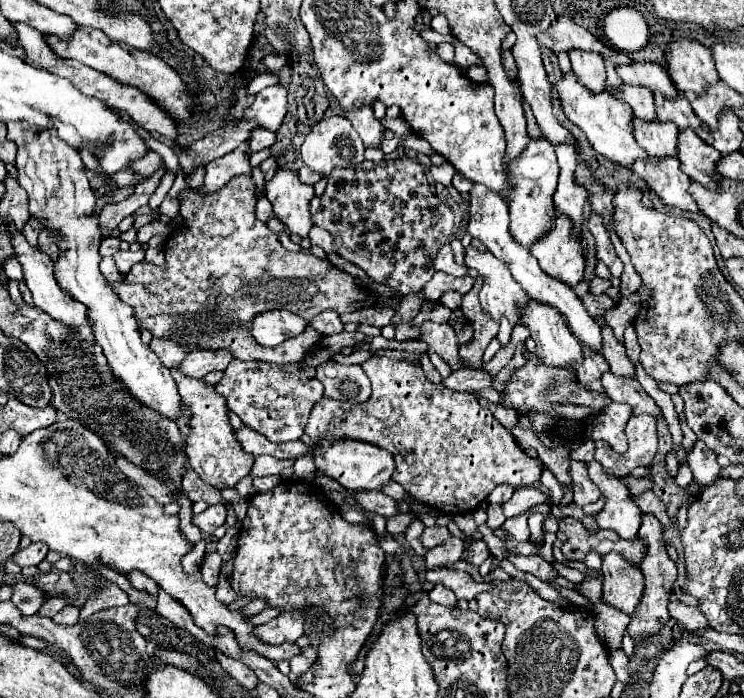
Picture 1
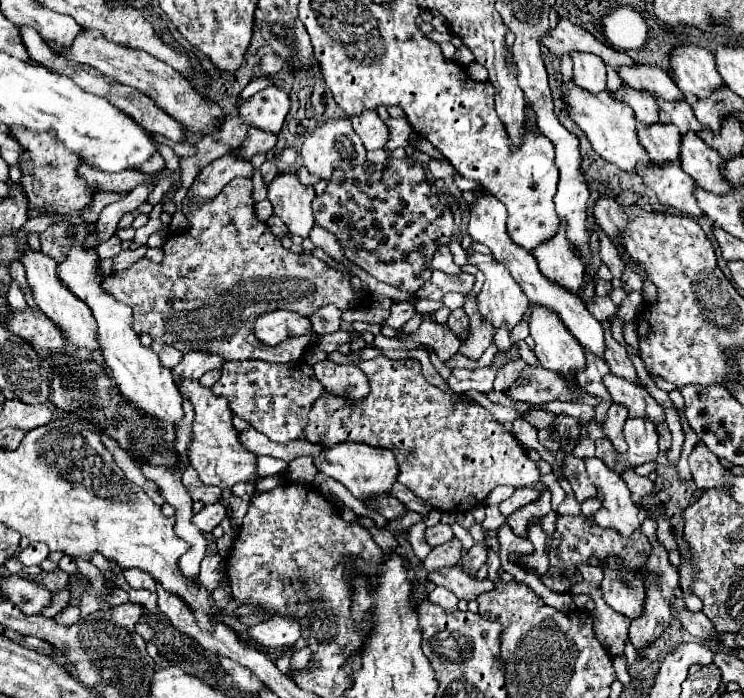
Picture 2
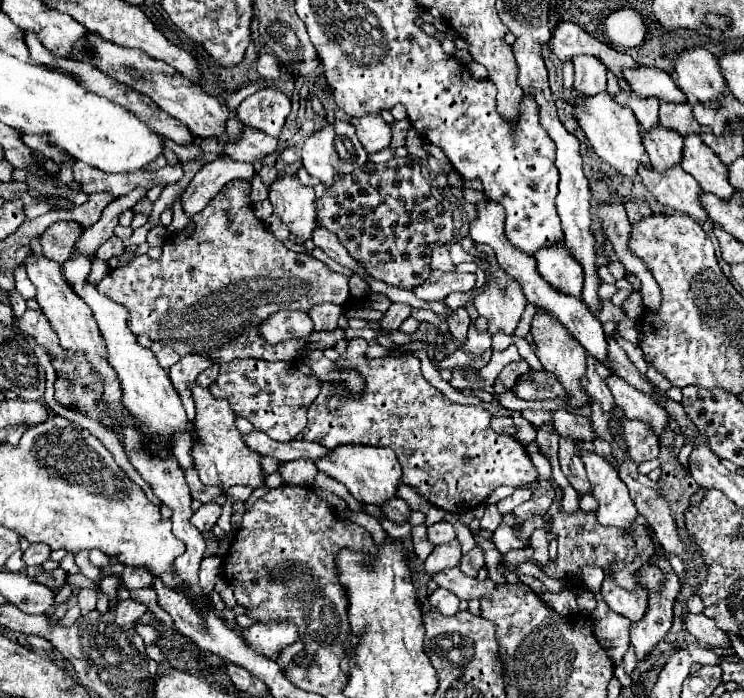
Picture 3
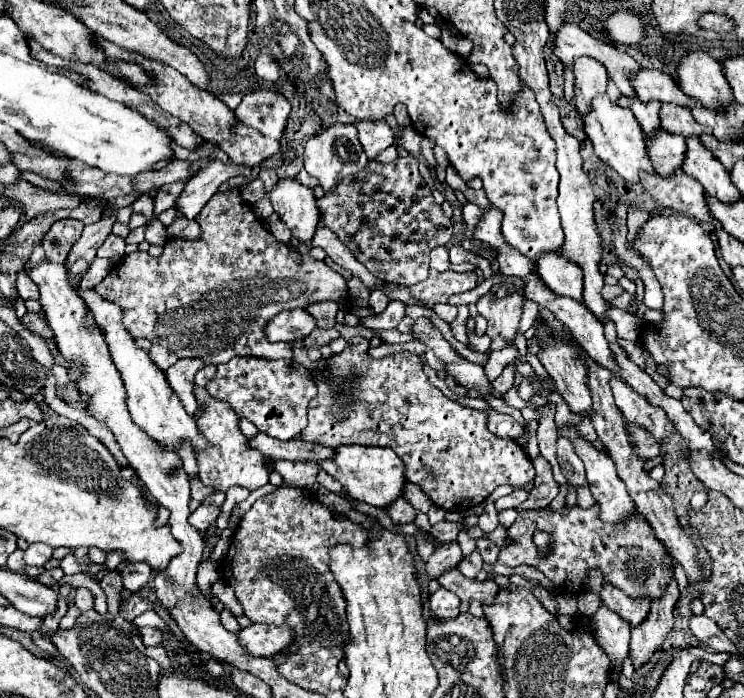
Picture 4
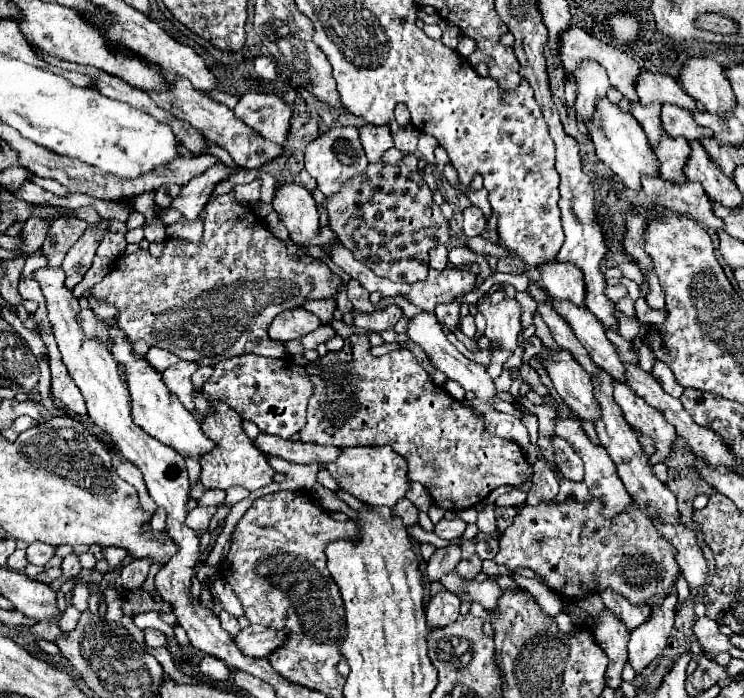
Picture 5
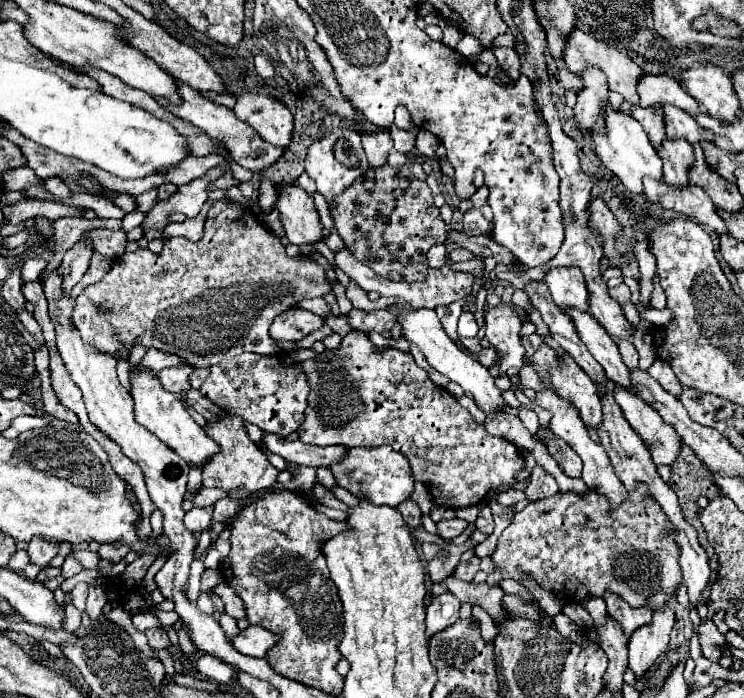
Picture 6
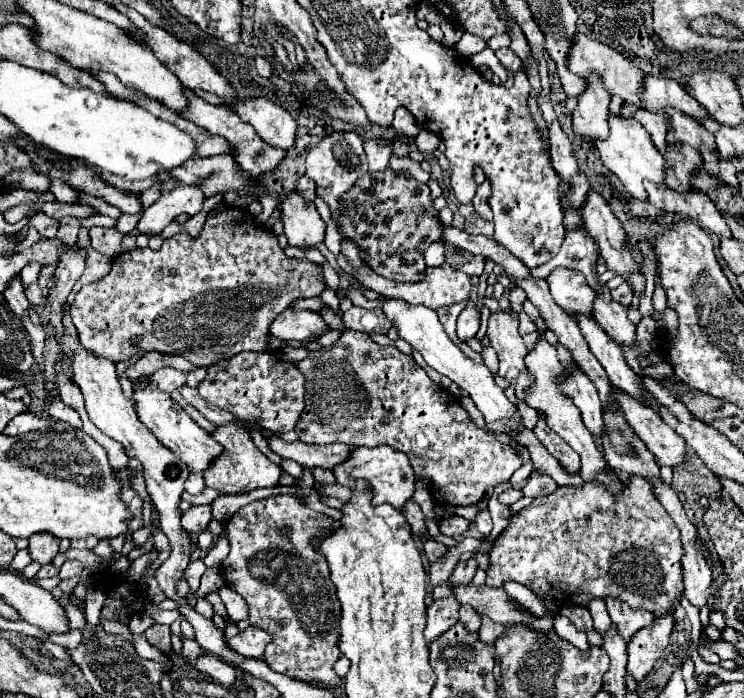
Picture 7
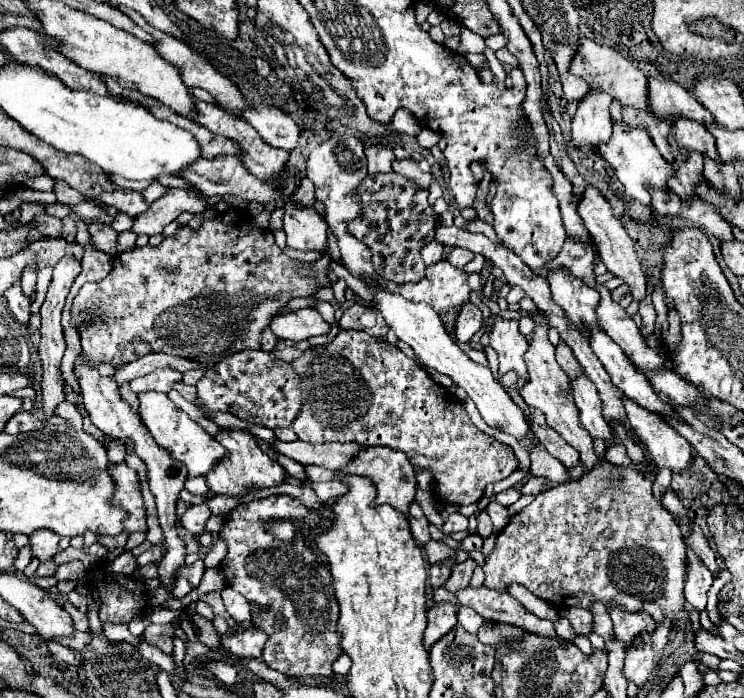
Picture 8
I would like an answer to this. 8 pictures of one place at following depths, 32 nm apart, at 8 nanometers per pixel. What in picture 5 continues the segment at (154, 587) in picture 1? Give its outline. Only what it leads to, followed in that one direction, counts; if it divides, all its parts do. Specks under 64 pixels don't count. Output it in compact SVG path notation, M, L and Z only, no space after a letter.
M136 558L132 564L124 566L124 570L122 570L122 586L128 588L128 590L140 588L144 584L144 580L146 580L150 564L152 564L150 558Z

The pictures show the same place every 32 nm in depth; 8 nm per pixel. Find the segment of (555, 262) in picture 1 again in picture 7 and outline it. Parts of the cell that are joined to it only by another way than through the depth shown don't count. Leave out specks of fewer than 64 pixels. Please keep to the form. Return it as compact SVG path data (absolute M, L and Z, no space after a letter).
M556 268L554 272L550 272L546 282L550 284L550 294L556 304L564 308L564 312L568 312L576 322L578 314L594 320L592 308L598 294L586 284L584 276L568 268Z

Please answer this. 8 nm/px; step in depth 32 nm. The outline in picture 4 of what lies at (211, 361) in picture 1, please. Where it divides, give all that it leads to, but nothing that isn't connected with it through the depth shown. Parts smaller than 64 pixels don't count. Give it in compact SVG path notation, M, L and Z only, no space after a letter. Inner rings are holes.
M178 360L174 366L168 368L166 372L166 380L172 388L172 392L182 400L182 404L190 414L196 414L198 410L198 404L196 404L196 398L194 398L194 392L192 392L192 380L194 380L194 374L204 366L202 360ZM184 446L184 448L175 448L175 452L180 456L183 464L184 470L188 475L197 475L198 474L198 464L195 459L194 453L190 446Z

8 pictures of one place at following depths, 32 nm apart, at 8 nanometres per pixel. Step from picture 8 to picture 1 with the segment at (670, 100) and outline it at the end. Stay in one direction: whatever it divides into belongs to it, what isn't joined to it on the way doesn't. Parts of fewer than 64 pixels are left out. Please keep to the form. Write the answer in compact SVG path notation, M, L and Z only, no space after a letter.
M632 62L632 64L626 64L626 66L618 66L616 72L618 72L618 76L622 78L624 84L658 90L668 100L672 100L672 96L680 94L678 88L672 84L668 72L662 66L658 66L658 64Z

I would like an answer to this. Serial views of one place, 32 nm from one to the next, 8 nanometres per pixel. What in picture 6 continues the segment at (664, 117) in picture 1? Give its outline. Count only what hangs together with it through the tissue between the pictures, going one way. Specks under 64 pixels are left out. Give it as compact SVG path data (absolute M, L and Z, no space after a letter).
M666 106L664 108L664 122L666 122L666 136L668 140L686 140L690 144L698 144L702 140L712 142L712 132L702 128L694 116L690 116L688 112L674 108L674 106Z

